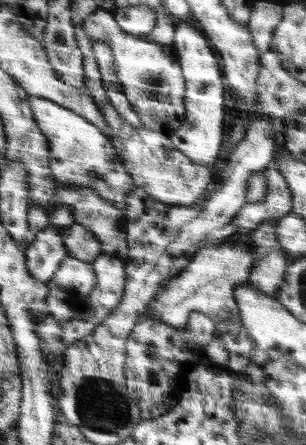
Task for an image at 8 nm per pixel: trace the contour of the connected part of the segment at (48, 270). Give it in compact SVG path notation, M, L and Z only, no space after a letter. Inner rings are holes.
M48 226L46 230L31 235L29 268L35 280L46 283L58 271L62 260L69 256L60 236L62 229Z

